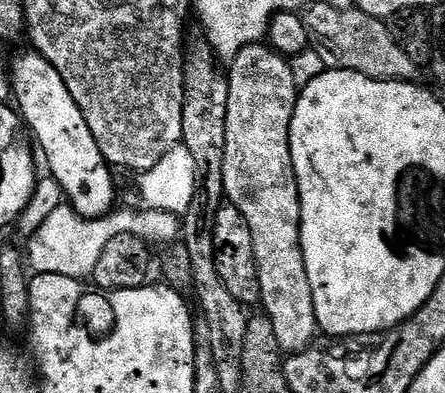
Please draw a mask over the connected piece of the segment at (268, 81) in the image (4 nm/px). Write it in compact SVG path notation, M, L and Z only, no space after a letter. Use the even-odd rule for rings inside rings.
M253 43L235 55L228 74L230 92L224 153L226 199L244 213L246 224L252 229L262 290L261 306L276 329L278 346L286 353L302 352L311 346L320 328L300 245L302 202L290 148L290 126L300 86L293 76L291 60L262 43Z

